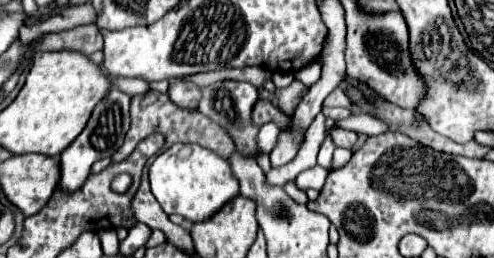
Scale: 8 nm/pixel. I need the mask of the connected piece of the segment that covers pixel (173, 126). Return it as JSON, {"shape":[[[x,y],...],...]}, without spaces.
{"shape":[[[149,90],[145,94],[139,94],[139,96],[133,96],[131,98],[131,130],[127,132],[125,136],[125,144],[113,154],[113,162],[121,162],[123,158],[127,158],[135,146],[147,138],[149,134],[153,132],[159,132],[165,136],[165,148],[171,148],[173,144],[177,142],[185,142],[185,144],[199,144],[203,148],[209,148],[213,150],[215,154],[219,154],[221,158],[231,158],[235,150],[235,142],[231,142],[231,136],[215,122],[211,122],[207,116],[203,116],[197,108],[193,110],[187,110],[187,108],[181,108],[177,106],[175,102],[171,102],[169,94],[159,94],[155,90]]]}

